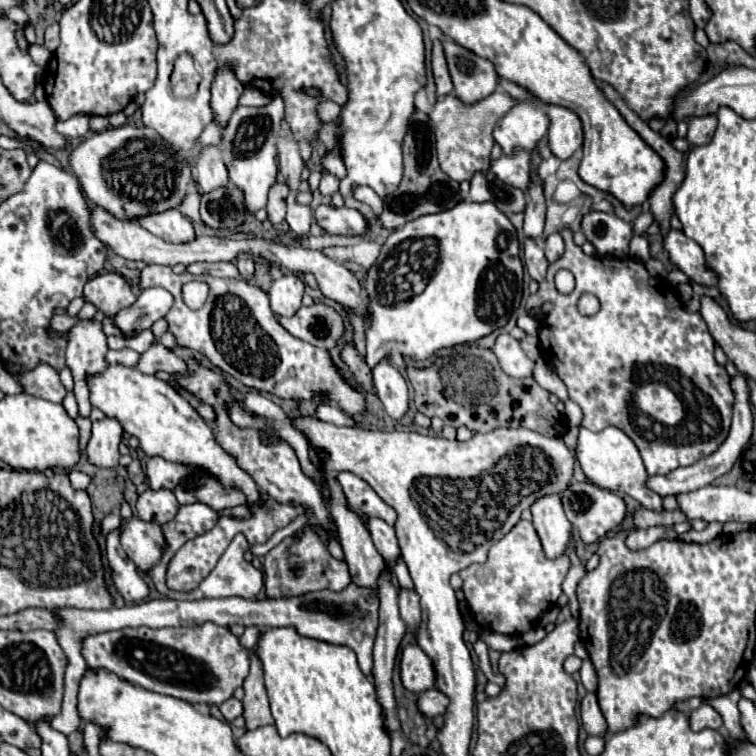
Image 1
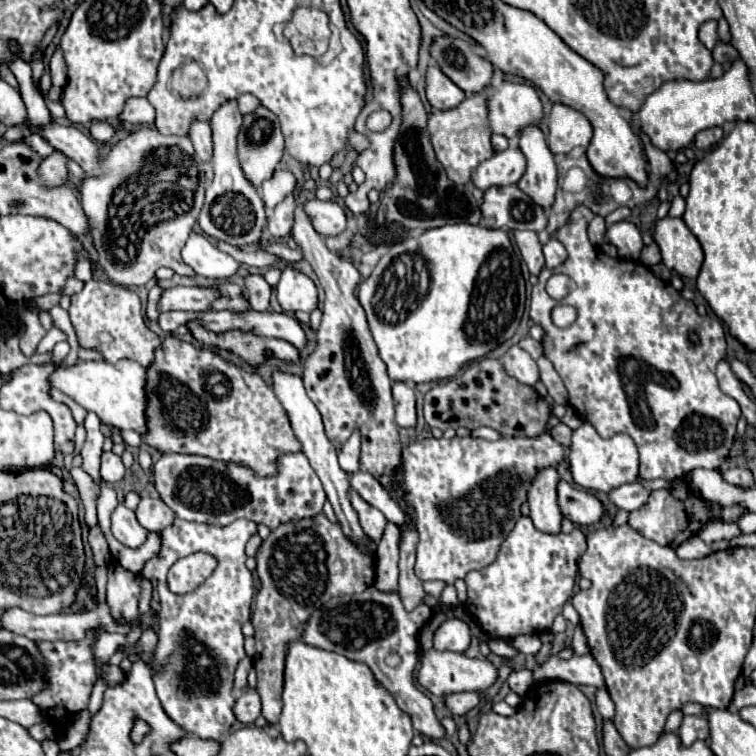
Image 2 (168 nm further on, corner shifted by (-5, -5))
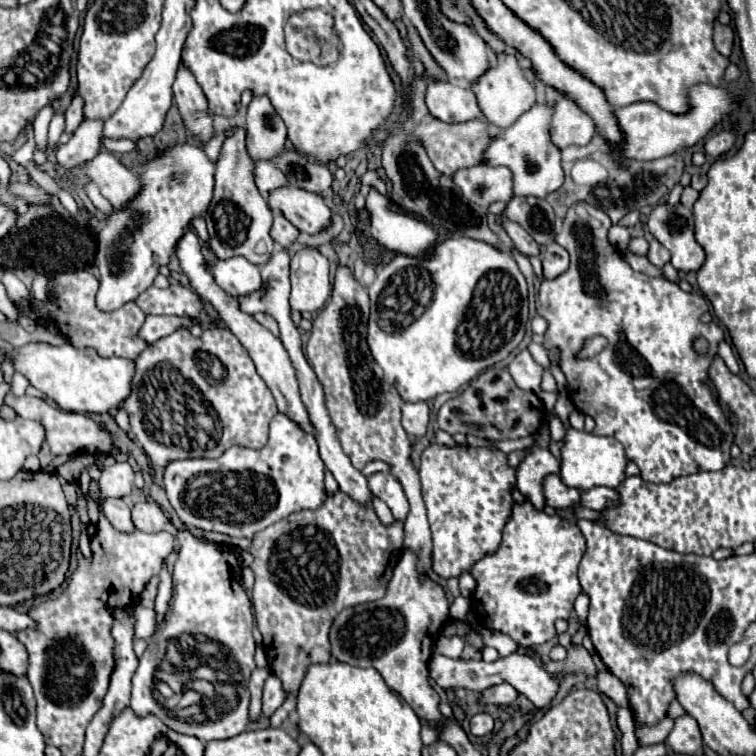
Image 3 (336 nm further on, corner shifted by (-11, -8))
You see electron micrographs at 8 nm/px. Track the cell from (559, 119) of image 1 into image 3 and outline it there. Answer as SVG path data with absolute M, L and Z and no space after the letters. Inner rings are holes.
M563 96L555 104L551 122L551 142L563 150L567 146L585 146L595 136L595 124L571 98Z

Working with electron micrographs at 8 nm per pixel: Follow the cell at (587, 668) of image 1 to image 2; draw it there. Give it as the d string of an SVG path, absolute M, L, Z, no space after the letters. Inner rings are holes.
M605 689L597 691L597 709L599 709L603 719L613 721L613 717L615 717L615 703L613 703L613 699L609 697L609 693Z

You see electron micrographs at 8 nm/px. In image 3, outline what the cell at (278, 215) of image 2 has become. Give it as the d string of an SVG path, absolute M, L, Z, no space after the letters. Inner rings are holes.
M273 210L273 216L275 216L275 222L273 222L273 228L271 228L271 238L283 246L283 248L289 248L297 236L299 236L299 230L279 212L279 210Z

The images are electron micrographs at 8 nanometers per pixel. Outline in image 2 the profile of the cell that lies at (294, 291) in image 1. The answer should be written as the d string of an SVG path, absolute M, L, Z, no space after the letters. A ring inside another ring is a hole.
M285 267L283 275L275 287L275 295L283 311L307 311L311 313L317 307L317 287L301 269Z

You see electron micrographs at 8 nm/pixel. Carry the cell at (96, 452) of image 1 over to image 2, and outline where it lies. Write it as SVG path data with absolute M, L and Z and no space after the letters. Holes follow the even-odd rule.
M103 453L103 459L101 459L101 477L107 481L107 483L117 483L121 481L125 475L125 467L121 463L121 457L115 455L115 453Z

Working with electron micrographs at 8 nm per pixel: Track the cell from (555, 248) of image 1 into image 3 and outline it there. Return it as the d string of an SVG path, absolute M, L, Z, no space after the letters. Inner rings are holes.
M557 242L547 246L541 260L543 260L543 276L547 280L557 278L559 274L563 274L569 268L569 252L563 246L559 246Z

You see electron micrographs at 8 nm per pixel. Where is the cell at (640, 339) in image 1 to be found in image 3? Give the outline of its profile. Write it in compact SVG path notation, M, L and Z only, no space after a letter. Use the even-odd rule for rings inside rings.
M577 202L569 208L557 244L569 252L571 266L563 276L541 282L537 296L537 314L549 322L543 346L545 350L559 350L559 366L569 382L569 398L579 412L595 420L593 434L617 438L625 446L627 458L639 466L643 480L665 484L695 472L723 470L731 458L737 428L735 414L719 400L709 378L709 366L717 356L723 330L715 322L701 322L701 314L709 308L703 296L687 294L665 278L635 272L609 244L609 226L609 216L595 206ZM597 334L607 338L607 348L591 360L573 360L583 340ZM699 336L709 342L707 356L699 356L691 346Z

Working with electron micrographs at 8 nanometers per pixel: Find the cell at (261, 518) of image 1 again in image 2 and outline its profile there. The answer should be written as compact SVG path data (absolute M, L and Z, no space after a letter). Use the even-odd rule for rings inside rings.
M303 451L281 453L281 457L277 457L277 473L273 477L257 477L257 473L237 463L233 463L231 477L225 461L179 453L161 455L153 469L159 497L173 509L179 519L209 523L217 527L225 527L237 519L247 519L275 529L287 521L315 517L321 513L327 499L323 485Z

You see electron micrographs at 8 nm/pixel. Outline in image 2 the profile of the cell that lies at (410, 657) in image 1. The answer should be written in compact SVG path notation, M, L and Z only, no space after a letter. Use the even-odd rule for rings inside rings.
M429 649L421 655L421 669L417 673L417 681L433 695L449 695L459 691L485 691L497 681L497 677L499 671L489 659L471 659L463 653L435 651L435 649Z

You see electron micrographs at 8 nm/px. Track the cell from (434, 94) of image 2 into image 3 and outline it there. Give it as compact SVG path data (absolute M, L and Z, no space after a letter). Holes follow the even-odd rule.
M433 80L427 86L425 100L429 112L443 122L465 122L473 118L485 120L483 112L479 112L473 90L467 86L447 80Z

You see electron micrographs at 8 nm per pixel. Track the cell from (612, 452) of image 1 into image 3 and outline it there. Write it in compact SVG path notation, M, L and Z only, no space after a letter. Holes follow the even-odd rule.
M575 428L567 430L561 448L561 472L559 472L563 484L577 490L589 490L593 486L617 488L625 480L625 468L627 468L627 456L623 446L615 438L603 438L589 432L579 432Z

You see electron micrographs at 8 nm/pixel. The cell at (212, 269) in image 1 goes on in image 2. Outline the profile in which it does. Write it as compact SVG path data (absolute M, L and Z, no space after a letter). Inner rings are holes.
M143 127L143 129L135 131L135 133L131 133L127 139L119 141L119 143L109 151L109 155L103 159L103 175L99 175L99 177L87 177L87 179L83 181L79 193L81 193L81 205L83 205L83 209L85 209L85 215L89 217L89 225L93 225L91 237L93 237L95 251L99 253L97 265L101 267L101 271L105 273L105 277L107 277L113 285L119 285L119 287L139 287L139 285L145 285L145 283L149 283L149 281L155 277L155 271L157 271L159 267L171 267L175 273L187 275L187 277L195 275L193 269L189 269L189 267L183 263L183 259L181 259L181 249L183 249L183 245L185 245L189 233L193 231L193 227L195 227L195 223L197 223L197 215L199 215L199 211L201 211L201 207L203 207L203 201L205 201L205 193L203 193L203 195L197 193L197 191L201 191L201 187L203 187L203 191L205 191L205 171L203 171L203 163L201 163L199 157L195 155L195 149L193 149L189 137L161 135L155 127Z

